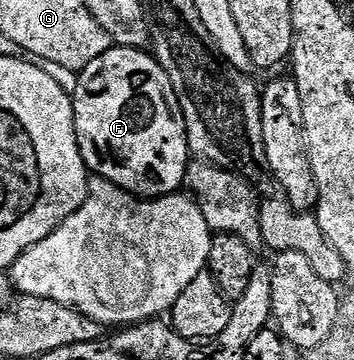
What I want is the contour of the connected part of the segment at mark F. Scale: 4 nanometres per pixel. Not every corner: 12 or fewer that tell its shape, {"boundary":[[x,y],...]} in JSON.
{"boundary":[[150,52],[79,73],[75,130],[96,177],[184,188],[187,128]]}

